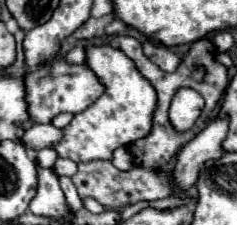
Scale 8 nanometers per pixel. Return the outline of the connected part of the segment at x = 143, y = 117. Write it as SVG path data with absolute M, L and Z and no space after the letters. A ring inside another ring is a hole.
M94 46L88 48L86 54L86 64L98 74L106 92L90 108L74 116L74 120L64 128L62 142L58 142L54 150L62 158L70 158L74 162L112 160L112 152L116 148L128 146L150 134L152 116L156 112L156 90L122 50L112 46Z

